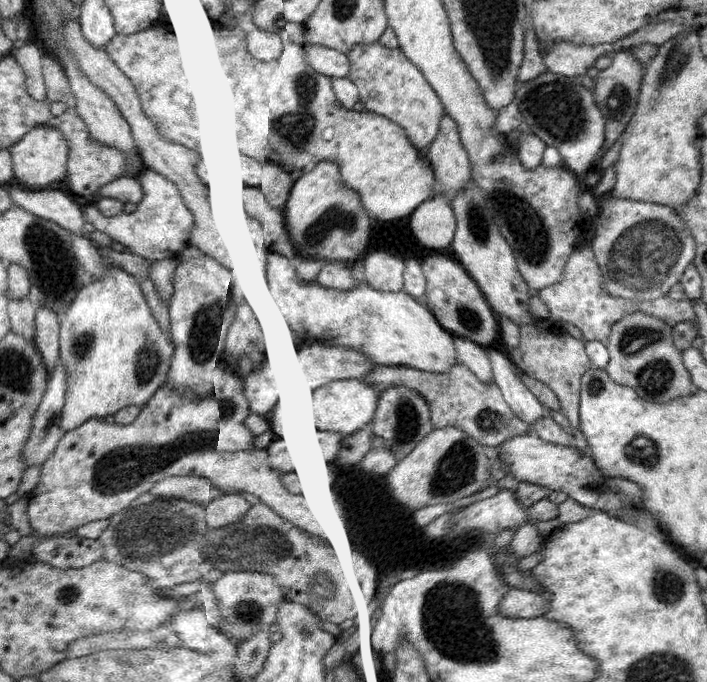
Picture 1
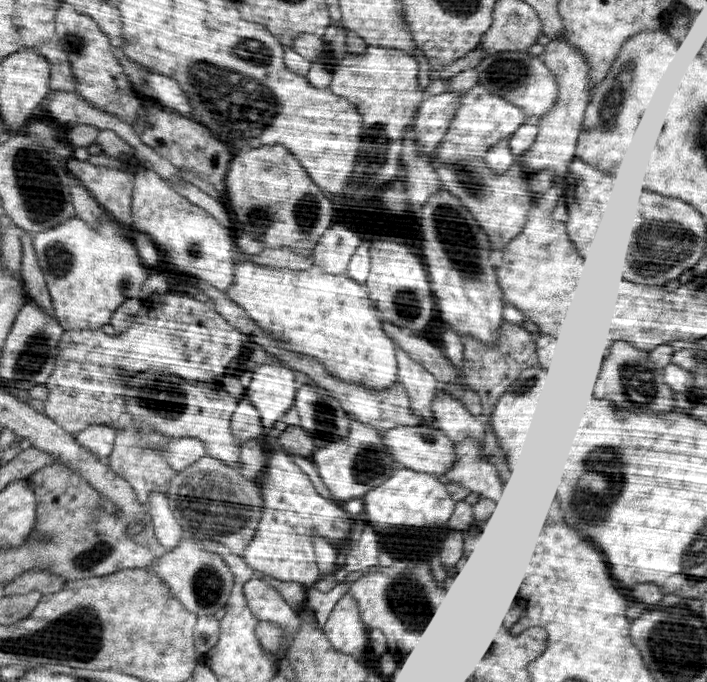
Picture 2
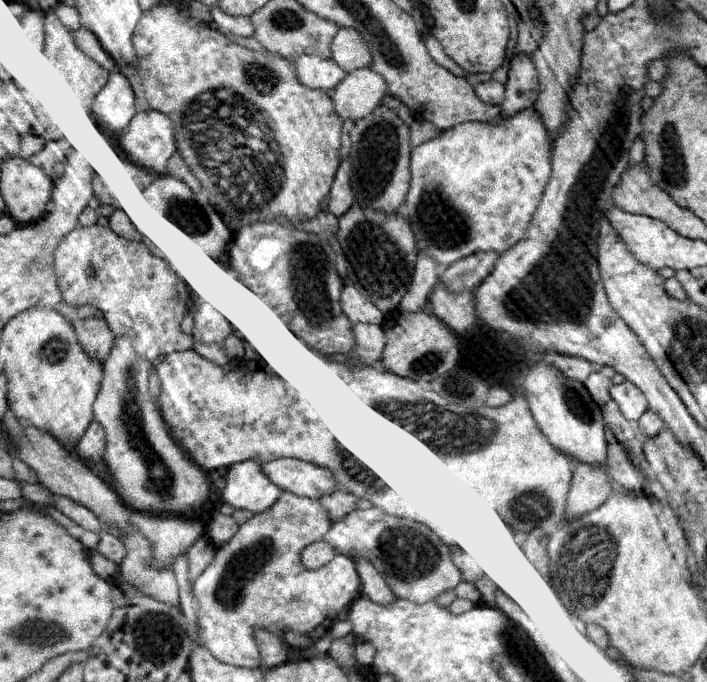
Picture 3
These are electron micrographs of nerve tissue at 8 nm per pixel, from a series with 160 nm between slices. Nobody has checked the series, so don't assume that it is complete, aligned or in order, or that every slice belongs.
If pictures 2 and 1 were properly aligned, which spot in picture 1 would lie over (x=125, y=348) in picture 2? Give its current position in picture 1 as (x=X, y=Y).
(x=126, y=449)

